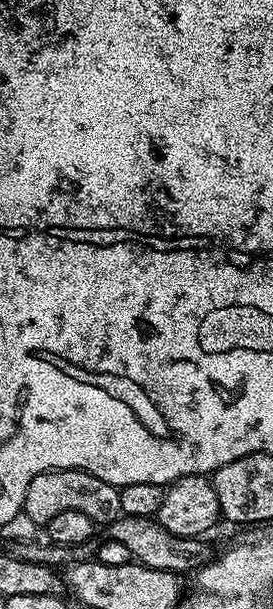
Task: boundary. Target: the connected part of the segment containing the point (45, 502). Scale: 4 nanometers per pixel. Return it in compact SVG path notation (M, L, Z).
M71 468L36 474L36 478L32 478L32 482L28 486L28 494L24 498L22 507L24 515L32 518L32 522L36 522L39 526L44 526L63 510L80 510L80 514L88 514L88 518L92 518L95 525L98 526L108 526L113 520L122 516L120 494L113 484L104 482L87 472Z

